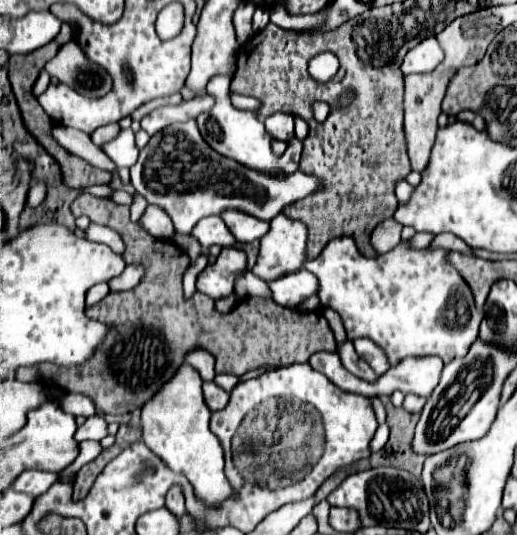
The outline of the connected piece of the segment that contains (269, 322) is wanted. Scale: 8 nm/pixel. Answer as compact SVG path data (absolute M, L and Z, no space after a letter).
M84 192L72 202L72 214L88 214L92 222L116 230L126 244L122 254L124 262L140 264L146 274L136 288L110 292L98 304L86 308L88 318L104 320L106 324L114 326L114 340L104 340L82 368L38 364L38 380L42 384L50 382L64 392L84 394L104 414L128 414L152 398L156 388L160 388L184 362L186 352L194 348L204 348L216 358L218 374L234 376L262 366L280 368L294 362L308 362L308 358L320 350L336 350L334 334L322 312L304 310L300 314L298 310L278 306L272 300L250 296L224 316L216 312L214 300L200 292L196 292L190 300L184 300L182 276L190 266L190 258L180 250L178 244L174 244L174 256L162 256L160 246L164 246L164 242L150 236L144 228L132 222L128 206L120 206L108 198L98 198Z

